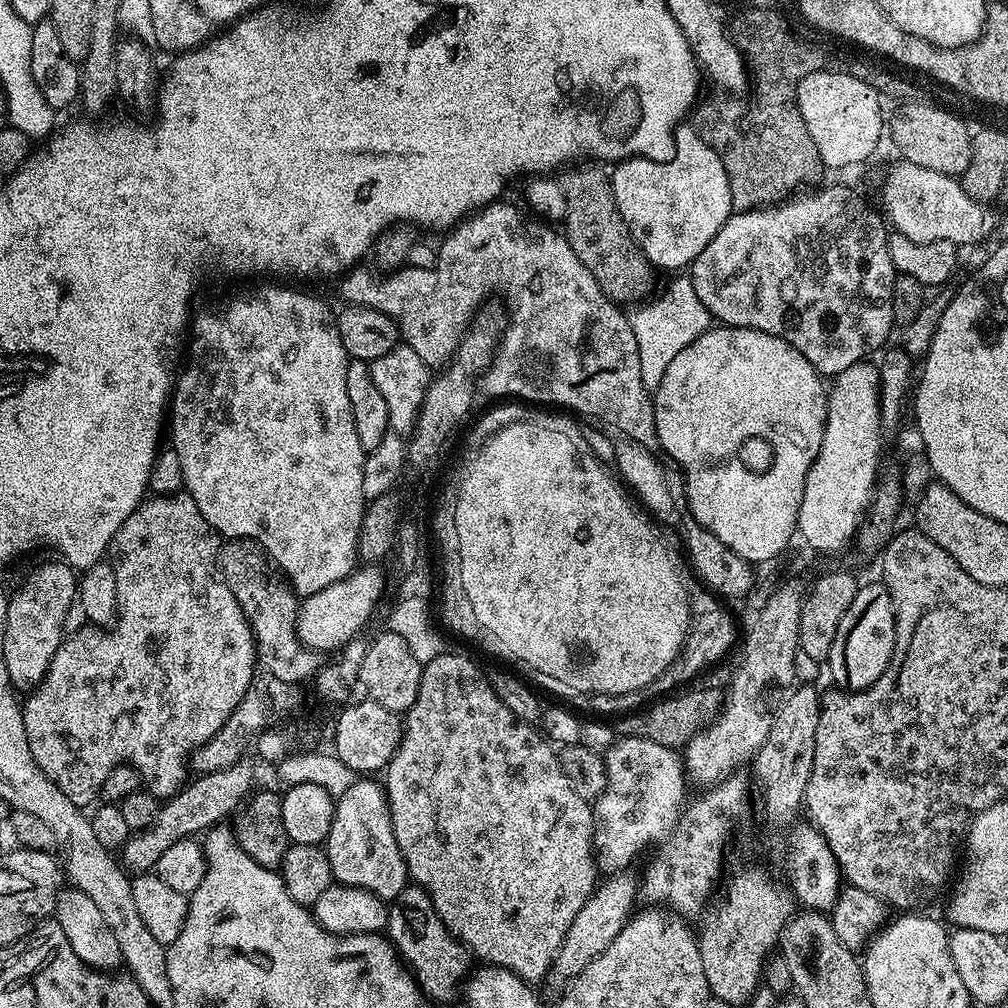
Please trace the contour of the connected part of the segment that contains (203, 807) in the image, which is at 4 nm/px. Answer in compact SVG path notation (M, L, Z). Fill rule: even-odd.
M245 758L226 770L197 775L189 779L176 795L167 797L159 805L151 826L129 835L122 849L123 867L132 874L151 873L156 867L158 858L162 857L162 854L174 843L199 837L225 821L222 819L226 816L231 817L241 807L245 797L253 791L252 779L255 778L256 772L252 769L250 760Z

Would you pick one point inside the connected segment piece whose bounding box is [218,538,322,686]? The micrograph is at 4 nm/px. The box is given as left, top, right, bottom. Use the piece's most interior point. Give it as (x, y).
(270, 606)

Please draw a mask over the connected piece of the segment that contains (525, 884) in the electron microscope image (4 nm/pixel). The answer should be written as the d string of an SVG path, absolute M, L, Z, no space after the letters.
M445 650L438 658L434 658L430 663L421 667L418 698L414 698L414 706L410 706L406 715L403 717L400 745L394 754L394 758L389 762L386 771L383 773L382 787L388 794L388 809L390 810L390 822L394 826L394 838L398 842L398 850L402 850L402 858L408 867L408 875L411 883L424 889L430 898L430 902L434 906L434 910L438 914L438 918L444 923L448 933L452 935L455 940L460 941L475 959L477 956L480 962L483 962L485 965L510 970L522 980L537 982L536 980L542 979L547 972L551 973L556 963L558 950L566 938L566 930L570 930L570 922L574 922L574 914L578 914L578 910L582 910L582 906L592 897L593 892L595 892L598 887L598 869L596 866L596 857L592 850L592 804L580 797L578 790L574 790L574 786L570 786L570 778L566 778L566 774L562 774L562 766L560 765L560 757L557 749L553 747L533 725L514 718L514 714L510 714L510 710L506 710L502 698L498 698L498 694L494 694L491 683L486 679L486 676L480 673L479 666L476 665L470 657L459 656L458 653L452 652L452 650Z

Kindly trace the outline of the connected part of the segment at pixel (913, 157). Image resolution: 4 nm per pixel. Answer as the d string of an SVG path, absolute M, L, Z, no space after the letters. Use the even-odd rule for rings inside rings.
M902 106L894 112L886 128L890 136L892 132L892 144L900 151L901 161L914 166L926 166L926 170L938 170L938 174L963 177L972 153L968 151L967 137L959 121L937 113L933 108Z

